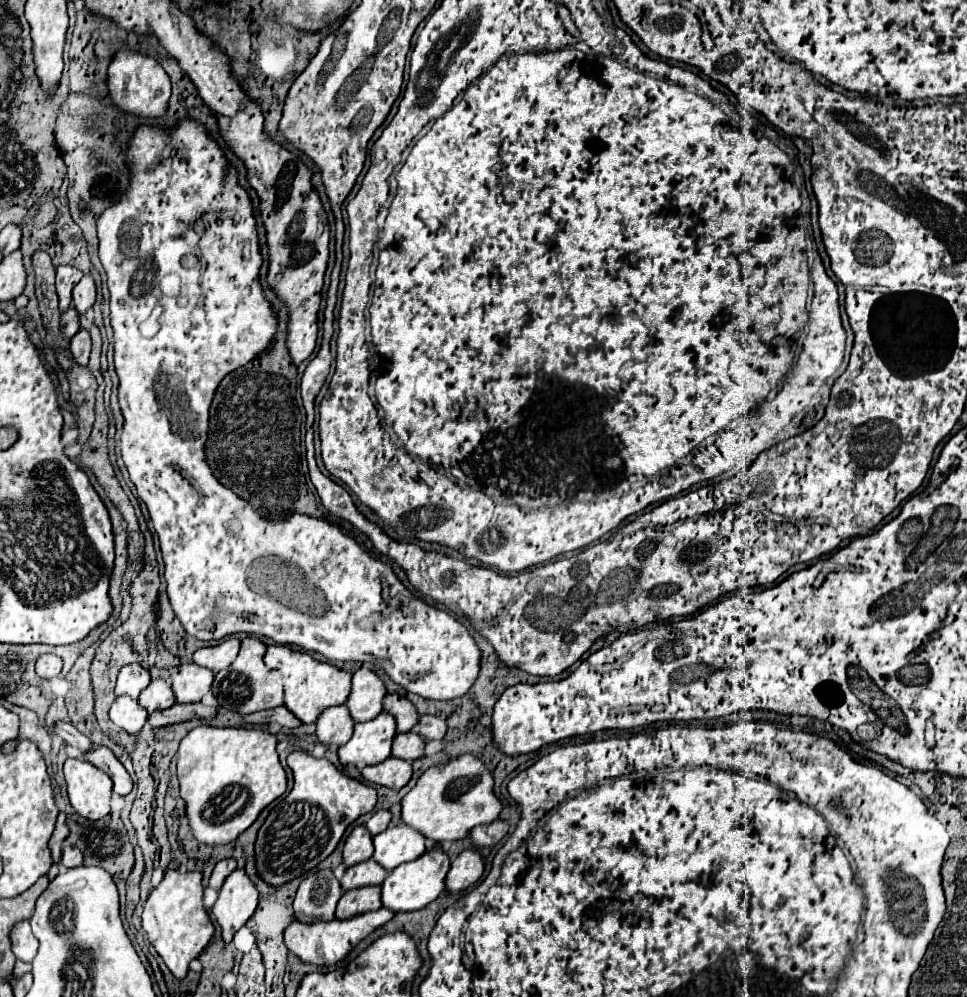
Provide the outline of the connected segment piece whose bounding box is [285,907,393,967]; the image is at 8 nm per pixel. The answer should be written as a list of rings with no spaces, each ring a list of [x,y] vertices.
[[[385,907],[377,909],[377,911],[369,911],[363,915],[357,915],[355,919],[347,919],[347,921],[329,921],[329,923],[315,923],[315,925],[305,925],[299,921],[293,921],[287,929],[285,929],[285,947],[297,955],[303,963],[311,963],[317,967],[331,967],[341,963],[353,947],[357,947],[367,935],[371,935],[377,927],[383,927],[389,919],[393,917],[393,911],[387,911]]]

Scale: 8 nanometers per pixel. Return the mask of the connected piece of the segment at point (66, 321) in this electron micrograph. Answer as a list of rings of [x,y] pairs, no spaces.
[[[69,307],[63,315],[61,315],[61,335],[65,339],[71,339],[77,331],[79,331],[79,315]]]

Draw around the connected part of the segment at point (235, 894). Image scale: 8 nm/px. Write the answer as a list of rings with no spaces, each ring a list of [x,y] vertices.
[[[243,869],[233,871],[233,875],[225,879],[211,909],[221,925],[221,937],[225,943],[231,943],[233,935],[249,921],[257,907],[257,899],[259,893]]]

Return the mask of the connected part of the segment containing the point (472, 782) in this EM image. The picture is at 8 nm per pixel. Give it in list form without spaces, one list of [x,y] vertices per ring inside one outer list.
[[[461,755],[461,757],[457,757],[457,759],[453,759],[453,761],[445,763],[445,765],[437,765],[437,767],[427,769],[419,777],[417,785],[401,801],[401,821],[405,825],[413,827],[415,831],[419,831],[425,839],[431,839],[435,843],[447,843],[447,841],[465,839],[469,829],[495,821],[499,811],[501,811],[501,803],[493,795],[493,777],[491,777],[489,769],[485,767],[485,763],[481,763],[473,755]]]

